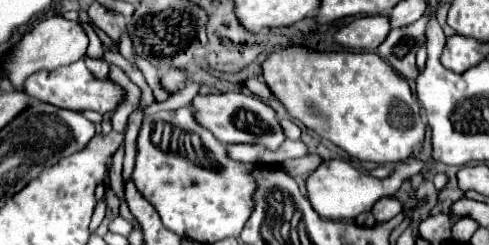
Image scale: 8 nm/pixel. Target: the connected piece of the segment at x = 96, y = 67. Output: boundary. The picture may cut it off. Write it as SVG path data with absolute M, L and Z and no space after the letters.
M84 57L86 59L86 65L90 67L90 71L92 71L92 75L96 77L96 79L102 79L102 81L106 81L108 79L108 63L106 61L96 61L96 59L88 59L88 57Z

